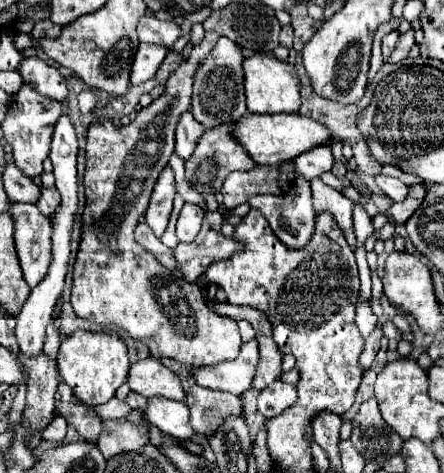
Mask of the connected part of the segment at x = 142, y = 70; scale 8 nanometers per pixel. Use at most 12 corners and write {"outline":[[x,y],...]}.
{"outline":[[140,44],[132,62],[130,82],[150,80],[168,48]]}

